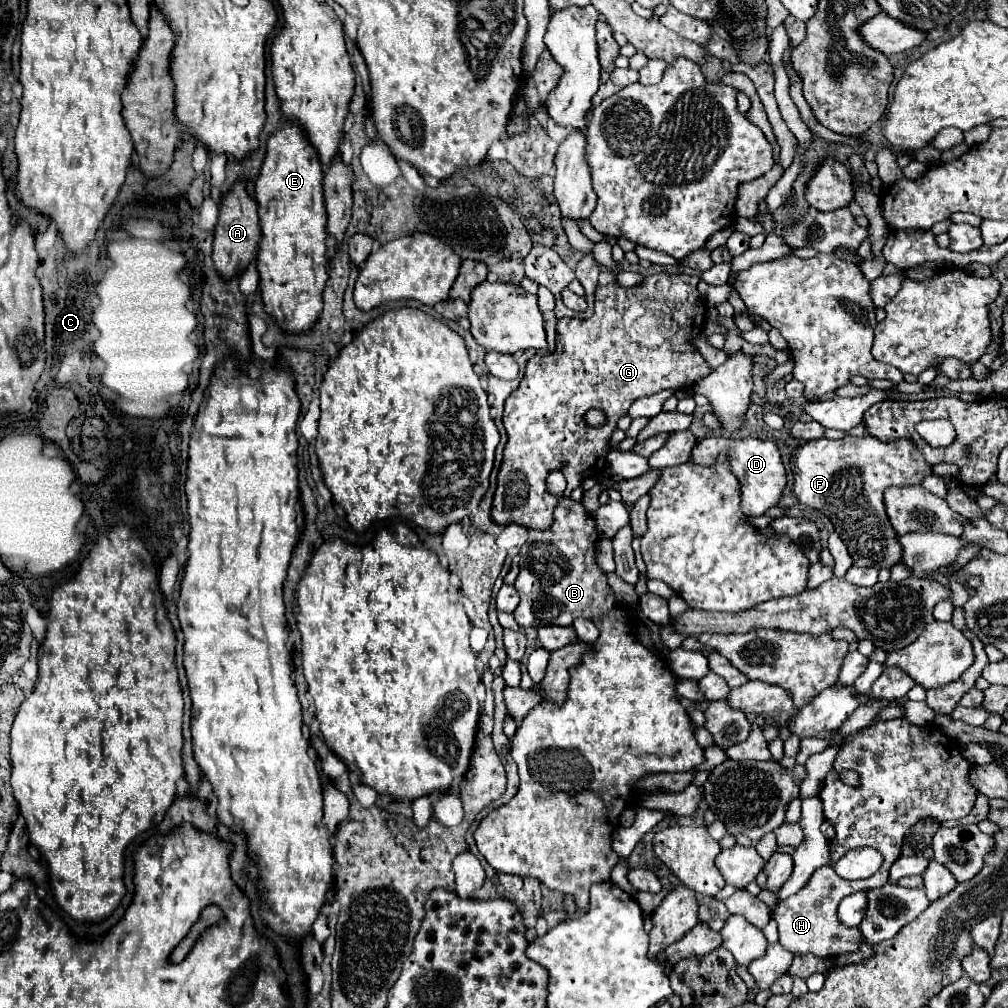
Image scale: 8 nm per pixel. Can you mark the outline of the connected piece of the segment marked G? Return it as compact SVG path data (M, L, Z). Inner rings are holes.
M656 273L644 279L644 283L622 289L616 283L598 287L596 289L596 309L590 319L560 319L558 321L558 337L556 337L556 351L546 357L532 357L526 363L526 373L520 381L520 387L506 399L504 405L504 429L508 433L508 443L504 449L504 459L498 473L498 489L492 503L492 519L498 525L522 525L526 529L540 529L546 531L546 527L552 527L554 523L554 509L560 503L560 497L554 497L546 491L546 477L552 471L562 471L568 487L564 497L568 499L570 493L580 487L584 477L596 477L602 473L602 469L608 469L608 463L604 463L604 455L610 453L610 437L616 429L616 423L622 415L628 413L630 405L648 395L656 395L664 389L672 391L684 391L690 389L702 375L710 373L710 365L706 359L688 345L690 337L696 337L704 331L706 321L706 305L700 301L700 295L696 291L698 277L690 275L666 275ZM632 303L644 303L654 311L664 311L672 317L672 335L670 339L656 349L650 349L630 337L626 331L626 311ZM590 409L600 409L606 415L606 423L598 427L590 427L586 423L586 413Z

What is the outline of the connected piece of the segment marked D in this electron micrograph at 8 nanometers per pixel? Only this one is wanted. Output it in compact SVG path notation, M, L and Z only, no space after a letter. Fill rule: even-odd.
M726 439L724 445L732 451L732 471L742 483L742 511L750 517L760 517L778 505L786 489L786 469L778 445L762 439Z

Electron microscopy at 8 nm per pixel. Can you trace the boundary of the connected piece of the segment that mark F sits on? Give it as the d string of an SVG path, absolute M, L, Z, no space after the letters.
M850 437L832 441L832 439L816 439L804 443L792 457L794 471L794 493L800 503L814 507L828 515L836 527L836 533L848 545L848 551L858 567L878 567L888 569L900 561L900 545L896 541L896 533L886 519L882 493L890 485L916 485L924 475L930 473L930 465L922 459L920 451L906 439L898 439L892 443L882 443L874 437Z

